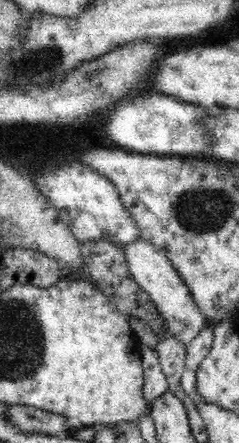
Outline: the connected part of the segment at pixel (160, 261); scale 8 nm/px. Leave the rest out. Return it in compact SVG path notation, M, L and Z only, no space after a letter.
M134 237L121 246L121 254L125 258L125 264L129 268L132 278L138 286L158 305L162 316L166 319L169 336L175 338L180 344L188 346L196 335L208 326L204 315L197 309L188 289L176 274L168 258L148 241L140 237Z

